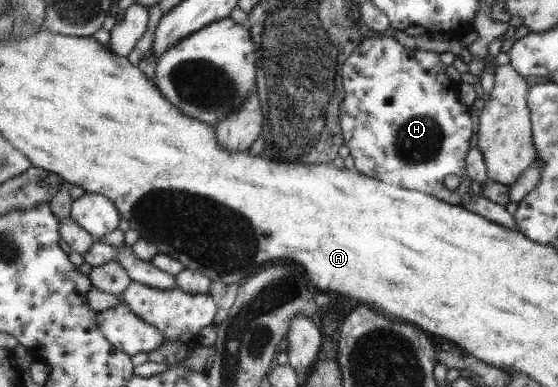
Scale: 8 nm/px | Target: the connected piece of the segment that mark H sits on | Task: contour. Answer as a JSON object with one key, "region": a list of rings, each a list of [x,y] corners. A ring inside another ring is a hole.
{"region":[[[390,31],[375,34],[374,37],[367,37],[358,47],[354,48],[352,55],[350,55],[350,61],[346,61],[346,65],[342,65],[342,77],[346,77],[346,97],[342,101],[342,119],[340,119],[340,126],[342,128],[342,137],[345,137],[345,145],[348,147],[350,157],[354,163],[354,170],[357,173],[366,175],[382,181],[384,183],[397,185],[404,189],[411,189],[412,191],[418,191],[422,193],[430,194],[432,197],[439,198],[444,202],[449,202],[450,205],[459,205],[459,201],[462,196],[468,193],[468,174],[464,173],[464,157],[466,157],[466,151],[468,151],[468,139],[472,137],[472,121],[470,121],[470,115],[466,111],[467,107],[464,104],[460,105],[458,99],[456,99],[456,84],[450,83],[448,76],[444,75],[444,67],[440,65],[438,61],[438,55],[432,51],[418,51],[416,49],[406,49],[405,46],[398,42],[394,38]],[[446,175],[456,175],[459,179],[458,186],[452,191],[448,191],[444,187],[444,177]]]}

